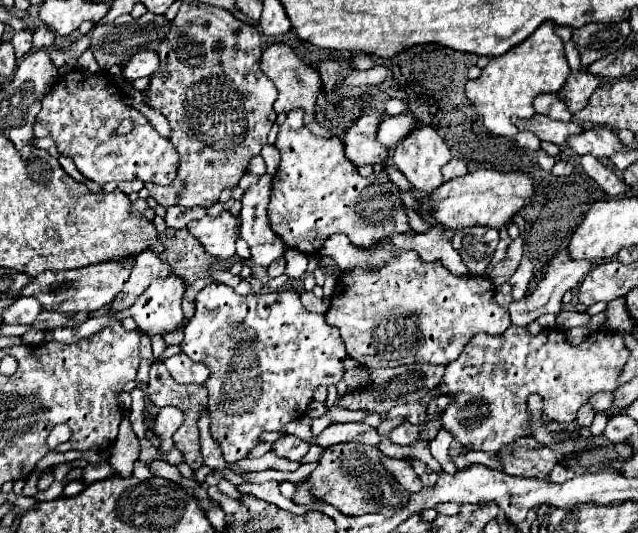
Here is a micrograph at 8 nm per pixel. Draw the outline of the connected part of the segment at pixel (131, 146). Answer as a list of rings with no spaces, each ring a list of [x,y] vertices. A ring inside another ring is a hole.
[[[84,70],[64,74],[52,92],[44,96],[34,134],[36,138],[48,136],[56,140],[60,154],[72,158],[76,168],[98,184],[138,178],[142,182],[168,186],[178,172],[178,152],[174,152],[170,140],[160,136],[142,112],[122,104],[122,92],[104,74]],[[126,118],[134,120],[134,130],[126,136],[116,136],[116,128]]]

